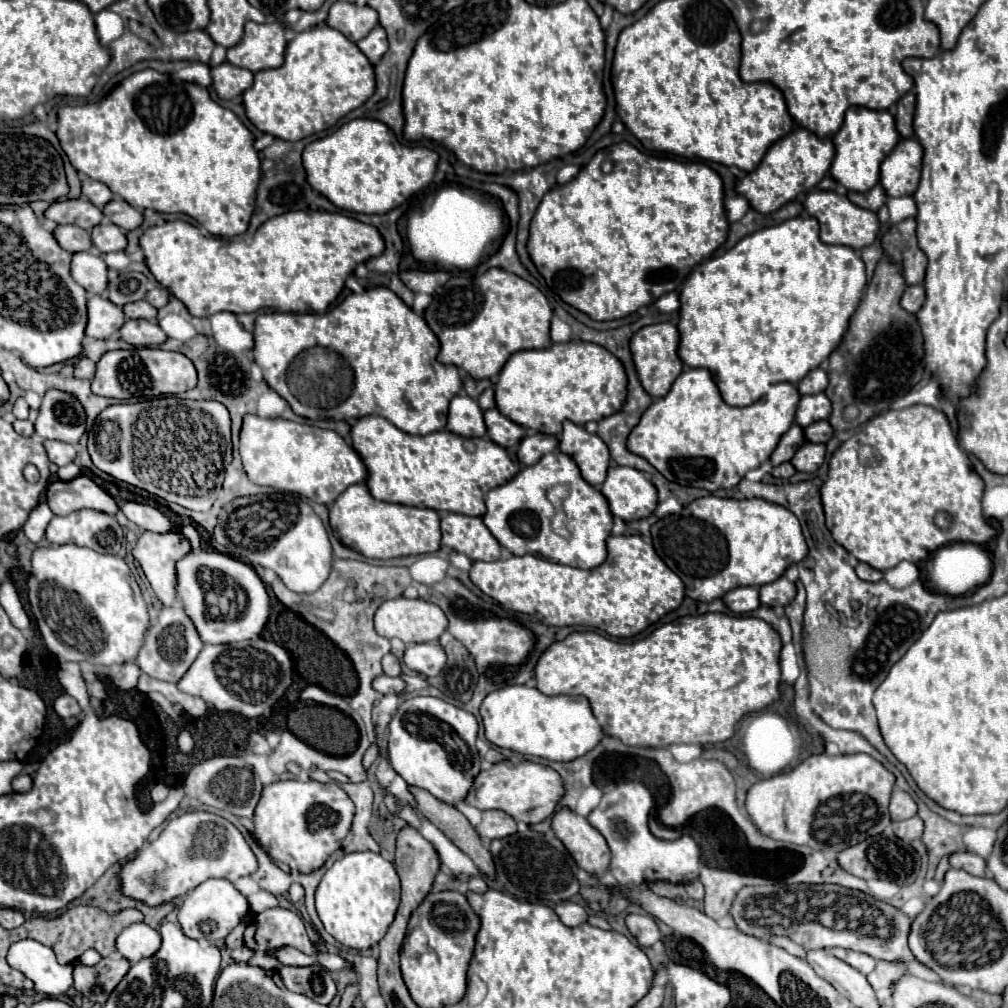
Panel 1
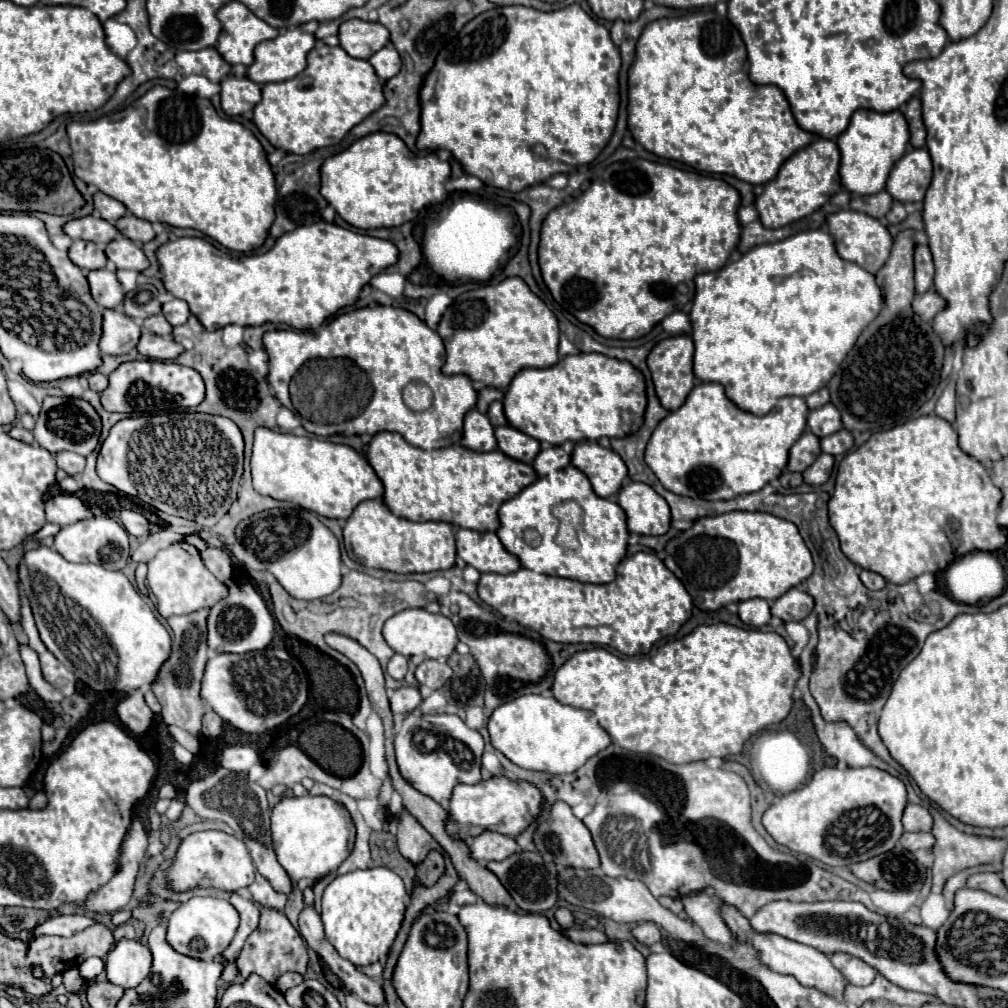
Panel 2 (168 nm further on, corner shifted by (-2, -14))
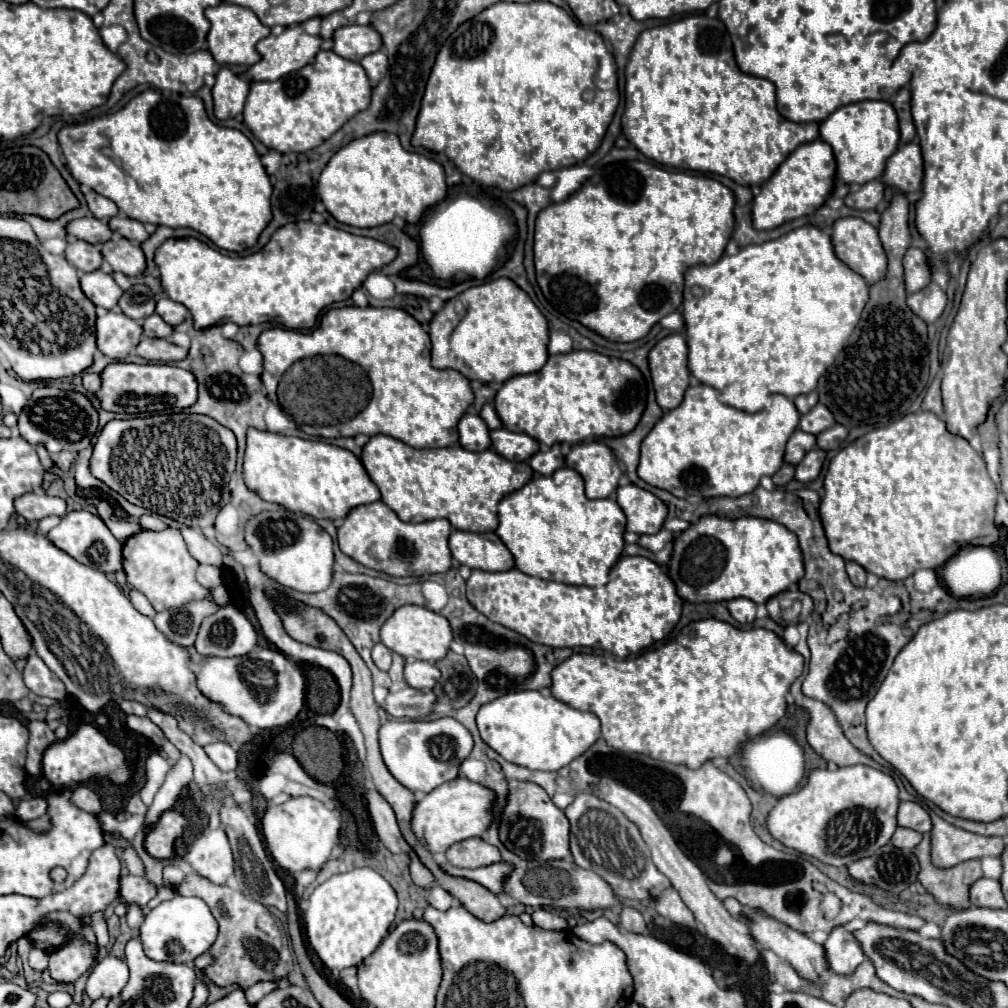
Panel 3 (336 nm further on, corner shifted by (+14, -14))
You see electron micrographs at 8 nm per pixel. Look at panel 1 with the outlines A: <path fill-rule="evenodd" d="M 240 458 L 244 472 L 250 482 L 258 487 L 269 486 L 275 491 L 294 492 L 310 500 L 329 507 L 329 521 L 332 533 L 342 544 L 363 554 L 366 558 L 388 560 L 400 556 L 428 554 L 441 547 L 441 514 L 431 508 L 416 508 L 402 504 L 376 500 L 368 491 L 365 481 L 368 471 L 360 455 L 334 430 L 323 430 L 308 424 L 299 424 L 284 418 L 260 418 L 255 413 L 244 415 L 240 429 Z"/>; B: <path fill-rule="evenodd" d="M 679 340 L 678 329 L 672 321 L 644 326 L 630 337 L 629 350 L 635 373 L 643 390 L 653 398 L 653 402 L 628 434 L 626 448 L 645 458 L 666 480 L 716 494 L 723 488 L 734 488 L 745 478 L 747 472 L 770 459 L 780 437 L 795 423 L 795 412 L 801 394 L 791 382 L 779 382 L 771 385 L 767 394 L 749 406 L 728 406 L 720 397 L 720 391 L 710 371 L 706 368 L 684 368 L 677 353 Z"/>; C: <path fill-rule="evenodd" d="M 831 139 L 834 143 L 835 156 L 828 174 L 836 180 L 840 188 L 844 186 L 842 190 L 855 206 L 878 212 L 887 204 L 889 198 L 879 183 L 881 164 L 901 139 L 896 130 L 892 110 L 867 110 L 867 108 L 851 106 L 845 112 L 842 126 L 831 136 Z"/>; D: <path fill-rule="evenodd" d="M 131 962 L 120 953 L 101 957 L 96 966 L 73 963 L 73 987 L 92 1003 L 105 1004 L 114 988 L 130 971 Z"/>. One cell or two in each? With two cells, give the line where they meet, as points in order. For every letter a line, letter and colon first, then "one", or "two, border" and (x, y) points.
A: two, border (364, 483), (359, 482), (349, 485), (327, 505)
B: two, border (684, 368), (673, 380), (669, 389), (663, 395), (653, 399)
C: two, border (879, 183), (876, 183), (864, 192), (850, 190), (845, 192)
D: one

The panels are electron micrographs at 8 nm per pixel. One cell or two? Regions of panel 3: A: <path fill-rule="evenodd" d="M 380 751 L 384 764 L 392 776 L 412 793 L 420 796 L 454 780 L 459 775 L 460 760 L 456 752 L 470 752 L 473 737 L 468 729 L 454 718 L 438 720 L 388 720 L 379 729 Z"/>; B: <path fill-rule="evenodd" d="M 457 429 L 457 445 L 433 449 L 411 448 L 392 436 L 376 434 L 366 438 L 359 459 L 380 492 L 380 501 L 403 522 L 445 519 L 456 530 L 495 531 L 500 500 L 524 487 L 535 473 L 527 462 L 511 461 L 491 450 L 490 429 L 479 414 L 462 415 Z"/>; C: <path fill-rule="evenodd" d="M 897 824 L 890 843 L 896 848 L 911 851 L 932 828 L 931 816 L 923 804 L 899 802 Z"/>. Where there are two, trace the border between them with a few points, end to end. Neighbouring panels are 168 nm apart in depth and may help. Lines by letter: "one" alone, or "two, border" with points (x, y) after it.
A: one
B: two, border (458, 444), (471, 451), (481, 451), (488, 447), (490, 448)
C: two, border (898, 827), (909, 827), (923, 834)

